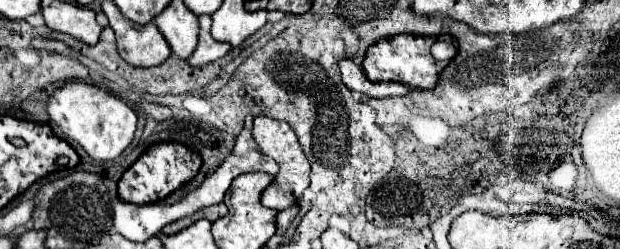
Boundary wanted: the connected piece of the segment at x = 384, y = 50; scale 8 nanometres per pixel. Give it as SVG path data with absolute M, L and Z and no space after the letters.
M402 34L402 36L380 40L366 54L362 68L372 82L398 82L398 84L418 88L418 90L432 90L432 88L436 88L442 70L448 66L448 62L438 62L430 54L430 46L436 40L450 42L450 36L426 38L426 36L404 36Z

